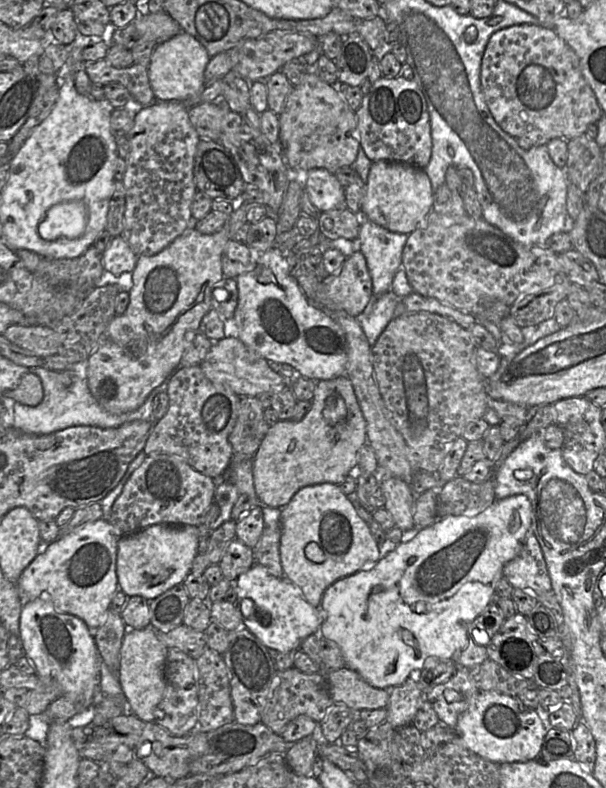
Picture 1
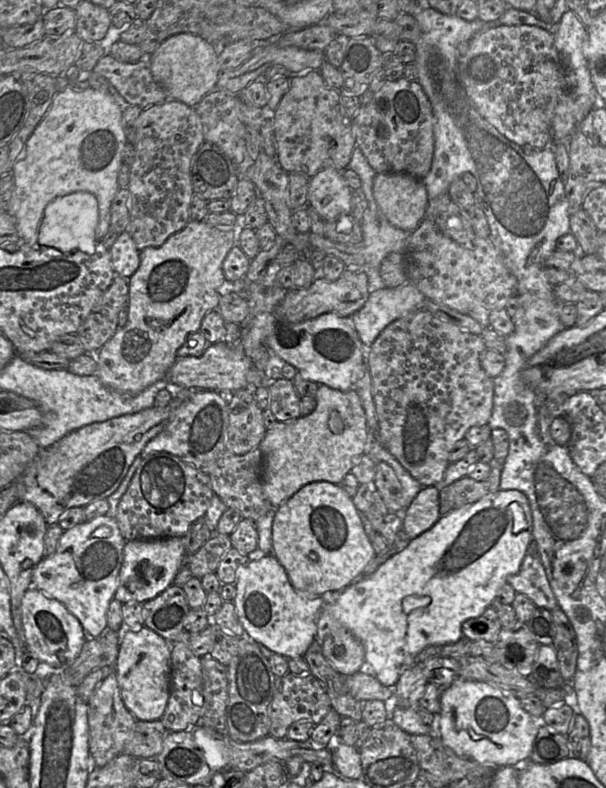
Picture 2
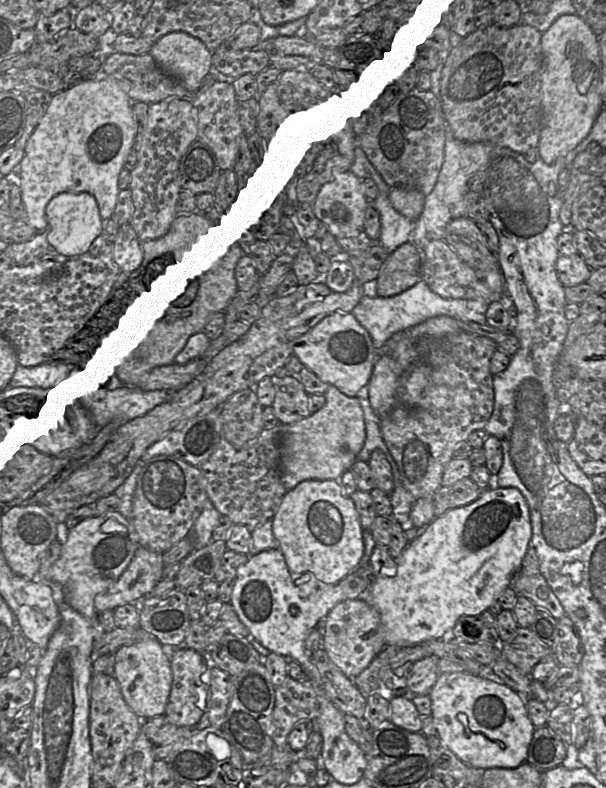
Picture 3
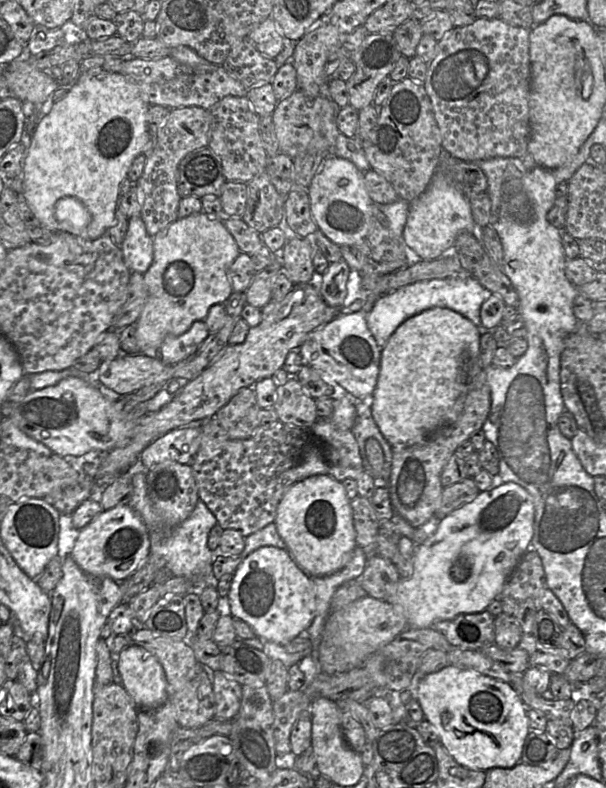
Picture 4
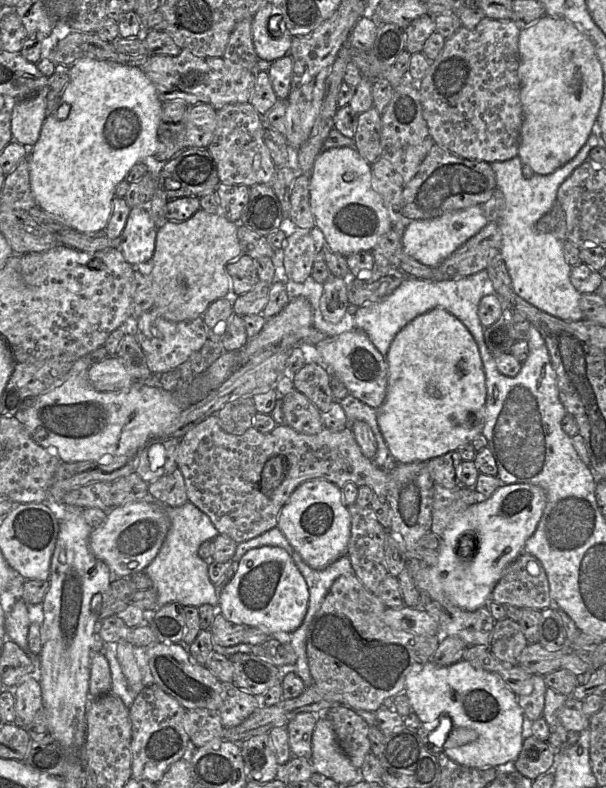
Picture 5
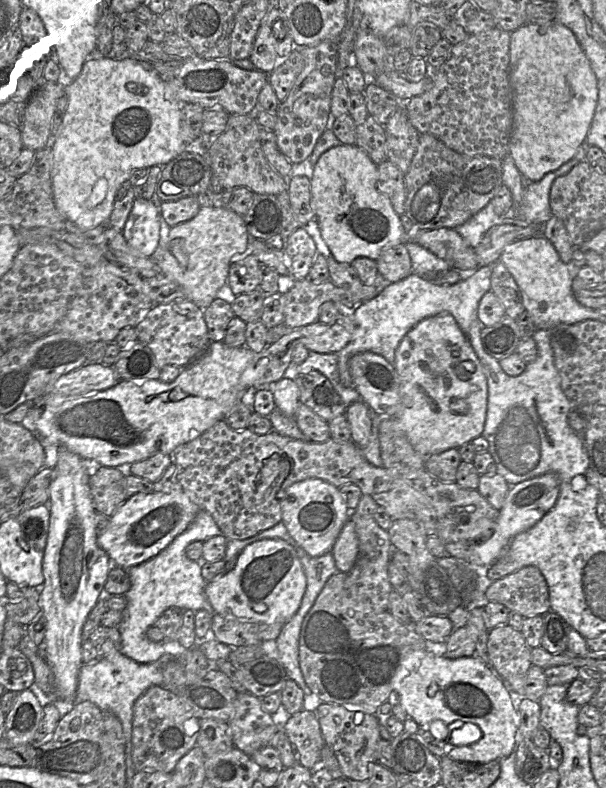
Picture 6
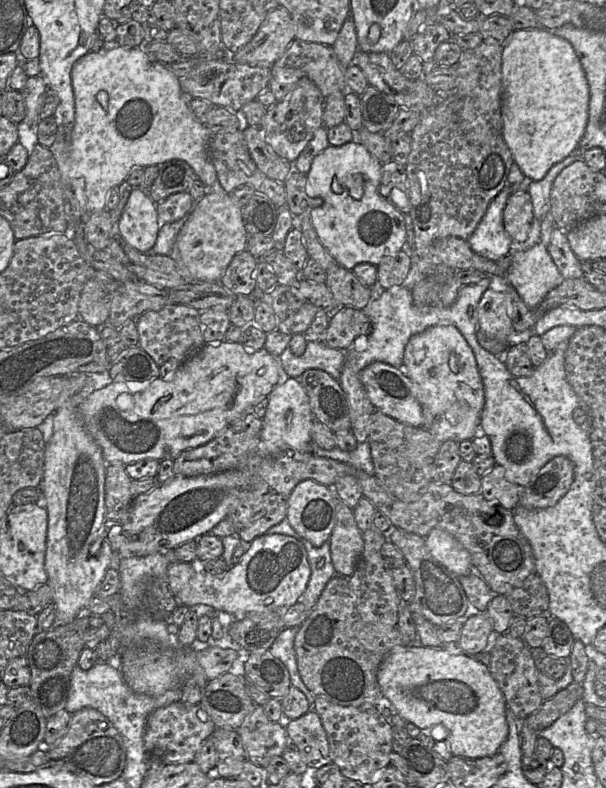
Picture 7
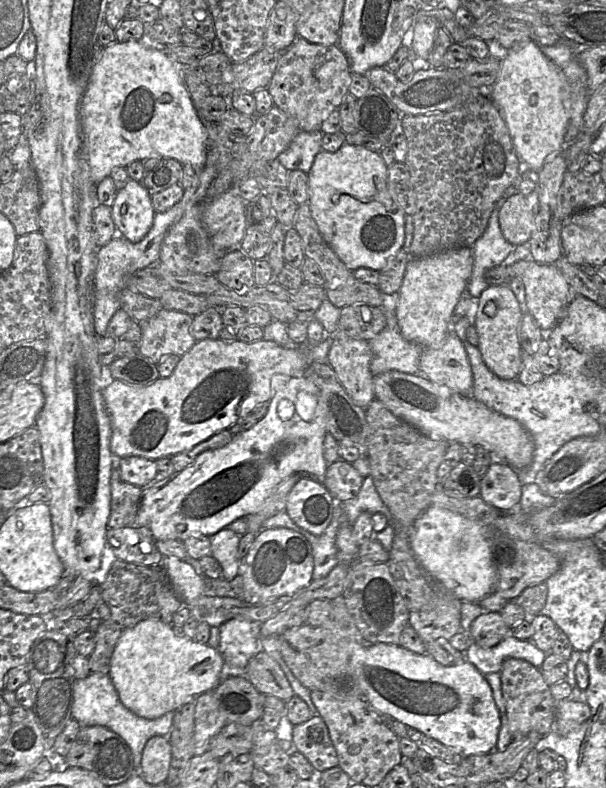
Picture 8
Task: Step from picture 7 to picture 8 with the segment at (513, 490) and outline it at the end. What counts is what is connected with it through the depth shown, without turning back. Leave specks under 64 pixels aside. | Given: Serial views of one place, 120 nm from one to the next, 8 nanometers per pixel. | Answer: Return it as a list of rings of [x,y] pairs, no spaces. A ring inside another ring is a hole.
[[[491,462],[481,479],[480,497],[502,512],[517,510],[520,503],[522,484],[518,470],[505,462]]]

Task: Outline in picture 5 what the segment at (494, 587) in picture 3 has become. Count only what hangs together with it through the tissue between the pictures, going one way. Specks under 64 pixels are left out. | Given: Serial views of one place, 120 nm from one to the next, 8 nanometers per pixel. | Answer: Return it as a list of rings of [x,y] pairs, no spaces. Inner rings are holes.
[[[521,483],[502,485],[489,498],[468,507],[441,535],[436,564],[422,567],[415,575],[420,595],[450,602],[468,612],[487,606],[502,573],[523,552],[527,539],[537,528],[545,506],[546,495],[541,487]],[[467,539],[474,539],[475,550],[472,556],[460,556],[459,548],[466,545]]]

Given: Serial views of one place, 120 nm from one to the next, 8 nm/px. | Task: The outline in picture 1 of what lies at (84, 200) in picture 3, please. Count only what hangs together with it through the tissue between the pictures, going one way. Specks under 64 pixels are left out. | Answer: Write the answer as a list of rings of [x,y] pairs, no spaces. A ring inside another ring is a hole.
[[[80,201],[53,205],[38,225],[38,234],[46,241],[76,239],[83,235],[88,221],[85,205]]]

